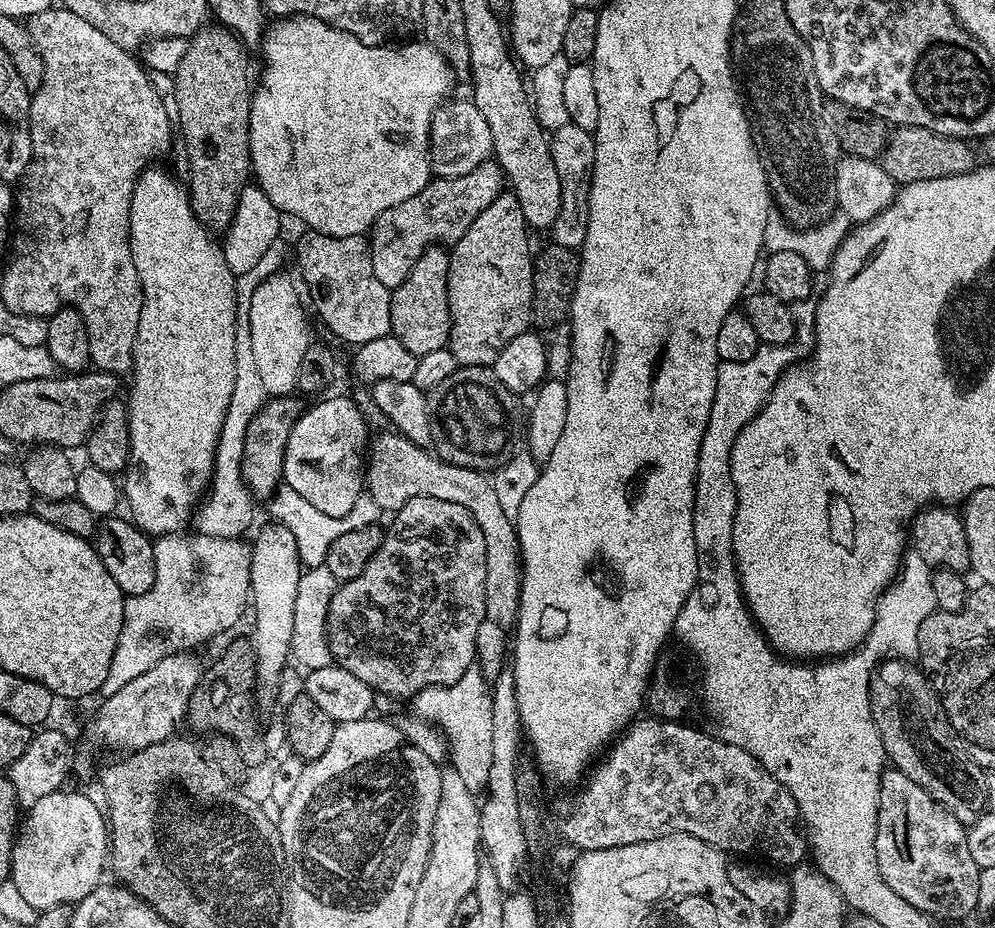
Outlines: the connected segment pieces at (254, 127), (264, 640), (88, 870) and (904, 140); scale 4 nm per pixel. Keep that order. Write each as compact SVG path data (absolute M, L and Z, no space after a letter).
M286 16L277 19L275 22L267 25L264 39L262 41L262 53L264 52L264 69L260 72L260 85L255 85L252 94L252 109L250 110L250 122L248 123L248 141L250 142L250 158L252 159L251 175L254 177L255 183L266 194L266 198L270 198L270 202L274 202L274 206L285 217L293 216L296 220L301 220L305 225L305 229L313 232L321 232L327 236L364 236L371 229L372 223L386 210L390 210L390 206L398 206L398 202L406 202L406 198L414 198L414 194L418 194L418 190L422 190L428 185L428 181L434 176L434 157L432 154L432 119L434 114L440 109L441 104L445 103L453 95L452 79L454 73L452 68L446 62L446 58L436 48L431 48L426 42L420 44L408 44L412 42L400 42L395 46L381 46L379 44L364 44L358 38L354 38L354 34L344 32L340 28L330 26L326 22L322 22L313 16Z
M268 522L268 525L256 536L256 544L251 545L252 561L250 578L252 590L251 603L256 603L256 621L250 633L252 649L256 655L256 683L258 696L268 700L280 684L280 675L284 672L284 663L289 663L294 638L294 598L298 598L298 586L302 565L300 551L294 534L284 524Z
M61 790L38 798L34 806L27 809L25 818L19 825L16 841L12 844L12 875L10 882L18 886L22 898L37 910L62 906L75 906L85 900L95 888L101 887L100 880L106 876L106 865L110 860L110 829L101 805L83 796L80 792Z
M918 126L897 127L888 137L888 145L882 153L882 167L897 185L910 182L926 182L930 178L946 178L954 174L966 174L977 167L976 152L967 140L955 140L939 136Z

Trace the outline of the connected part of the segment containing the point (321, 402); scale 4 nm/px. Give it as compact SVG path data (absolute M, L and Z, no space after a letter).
M331 396L317 399L313 408L305 407L294 422L284 451L282 480L287 487L302 494L321 516L342 518L354 510L354 502L358 502L366 488L370 425L355 399Z

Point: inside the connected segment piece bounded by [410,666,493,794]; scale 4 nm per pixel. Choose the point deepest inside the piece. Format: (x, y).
(462, 711)

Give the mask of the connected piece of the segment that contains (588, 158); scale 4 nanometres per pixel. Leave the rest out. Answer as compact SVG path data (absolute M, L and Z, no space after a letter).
M574 123L563 124L551 133L554 170L558 170L558 182L562 182L562 206L550 229L551 239L558 246L579 249L584 245L588 229L588 203L594 174L594 150L596 137Z

